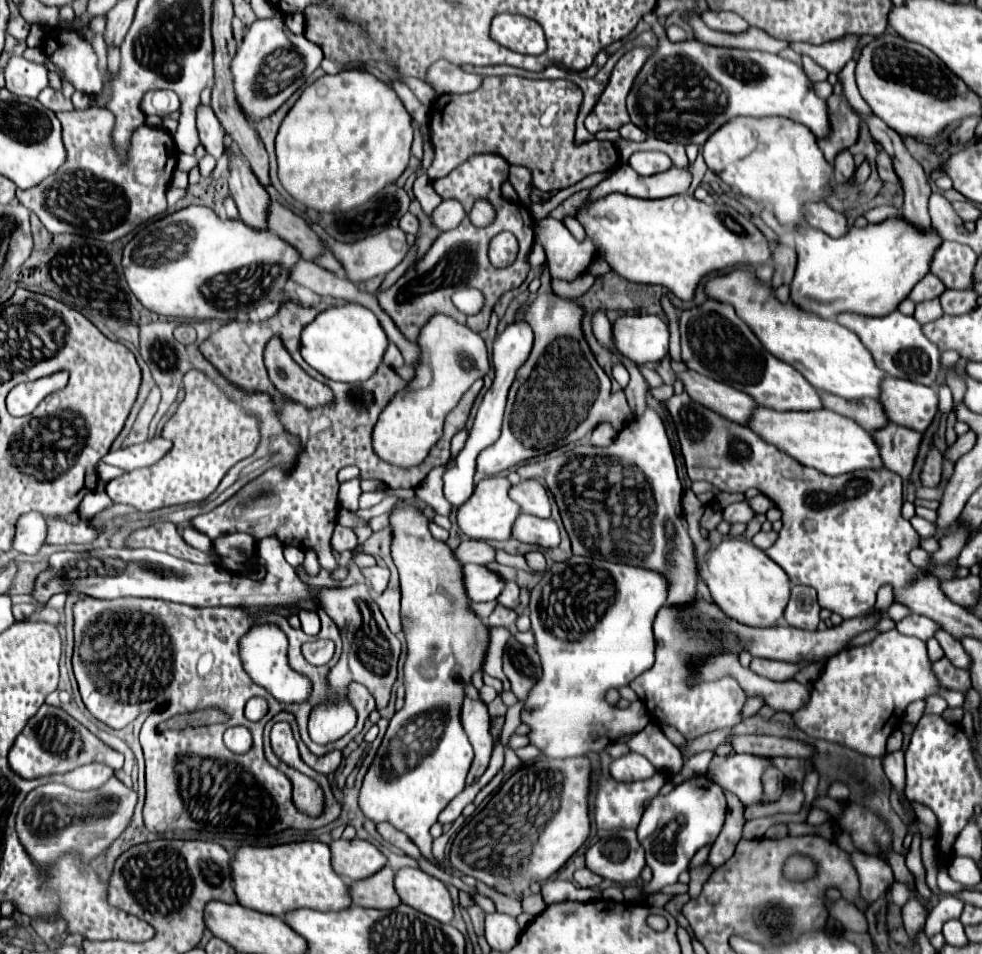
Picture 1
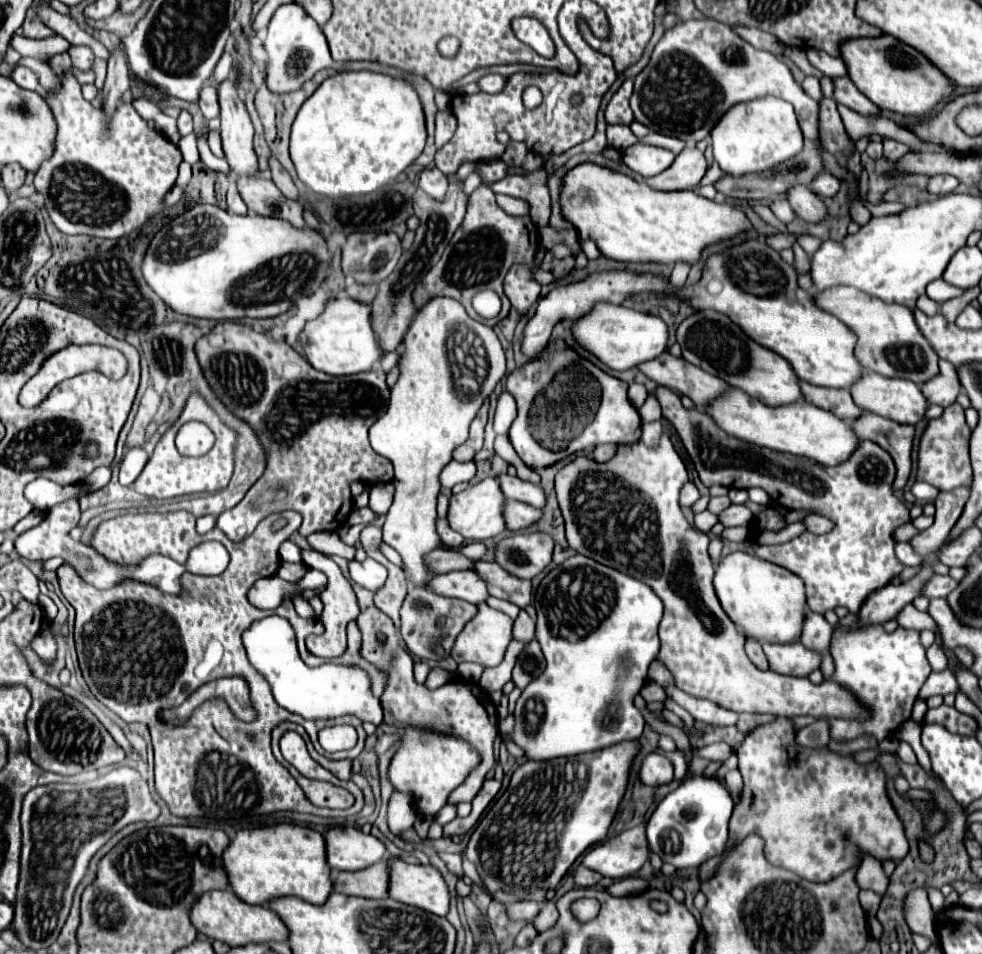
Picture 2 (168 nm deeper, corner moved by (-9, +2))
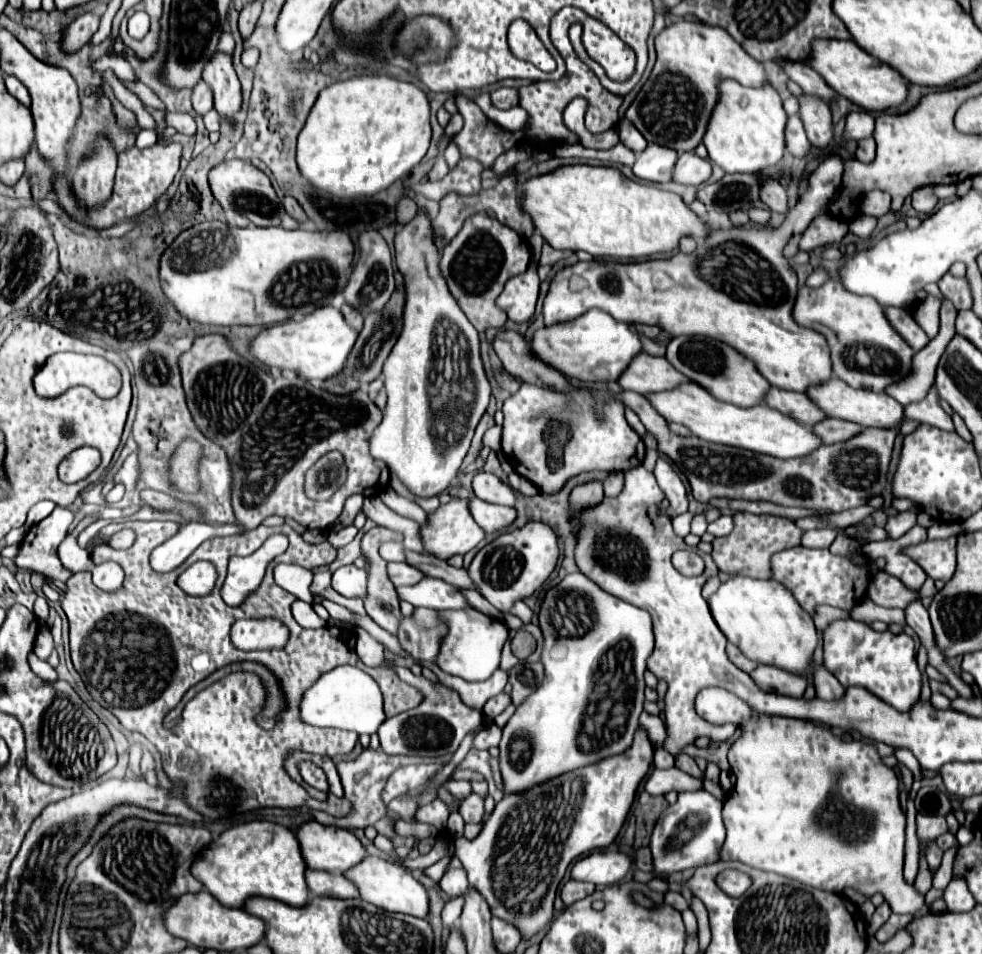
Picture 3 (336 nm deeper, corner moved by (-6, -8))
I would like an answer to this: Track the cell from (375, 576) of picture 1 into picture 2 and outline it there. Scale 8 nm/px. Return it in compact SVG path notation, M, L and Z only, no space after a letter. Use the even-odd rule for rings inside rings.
M352 559L348 563L348 577L350 581L362 585L364 589L370 589L370 591L378 591L378 587L382 587L382 583L386 581L386 567L380 565L378 561L374 559L366 559L362 563L358 563L356 559Z

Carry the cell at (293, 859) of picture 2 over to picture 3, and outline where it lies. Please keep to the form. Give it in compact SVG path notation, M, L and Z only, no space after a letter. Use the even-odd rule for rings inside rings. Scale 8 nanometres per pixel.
M251 821L227 829L209 845L209 851L195 861L195 869L191 869L219 903L239 909L245 907L249 897L267 897L293 907L305 907L311 899L305 871L307 863L301 855L297 835L269 821Z

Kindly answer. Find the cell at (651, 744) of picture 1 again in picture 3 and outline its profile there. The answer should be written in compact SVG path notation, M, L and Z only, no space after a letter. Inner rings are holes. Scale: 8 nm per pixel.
M657 749L653 761L655 761L655 767L665 769L665 767L671 767L675 763L675 757L669 751L665 751L665 749Z

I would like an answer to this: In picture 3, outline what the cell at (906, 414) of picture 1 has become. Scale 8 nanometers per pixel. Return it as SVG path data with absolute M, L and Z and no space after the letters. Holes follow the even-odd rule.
M837 377L827 381L827 385L819 385L819 389L811 389L811 397L815 397L815 401L819 401L819 405L823 405L823 409L827 409L827 413L831 413L831 417L847 419L847 421L859 423L863 427L893 429L905 419L903 405L899 401L895 401L893 397L889 397L887 393L875 393L871 389L853 389L851 385L847 385L845 381L837 379Z

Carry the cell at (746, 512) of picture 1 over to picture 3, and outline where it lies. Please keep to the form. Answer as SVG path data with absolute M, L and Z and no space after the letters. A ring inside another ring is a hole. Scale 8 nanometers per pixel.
M721 515L717 521L709 523L707 531L709 531L711 535L715 535L715 537L725 537L725 535L729 535L729 533L733 531L733 527L735 527L733 517L731 517L731 515Z

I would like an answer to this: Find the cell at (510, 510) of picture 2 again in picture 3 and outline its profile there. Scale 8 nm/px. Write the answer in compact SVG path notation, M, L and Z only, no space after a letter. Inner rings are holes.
M477 497L471 501L471 513L473 513L475 521L477 521L487 533L501 531L501 529L513 525L515 519L517 519L517 511L515 511L513 507L491 505L491 503L479 501Z

